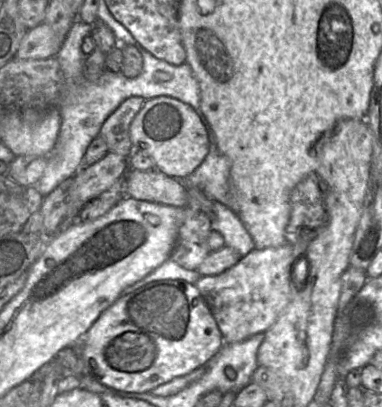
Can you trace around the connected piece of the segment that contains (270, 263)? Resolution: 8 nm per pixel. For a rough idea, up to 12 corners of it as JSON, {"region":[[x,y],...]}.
{"region":[[292,244],[253,249],[194,286],[224,343],[265,333],[290,302]]}

